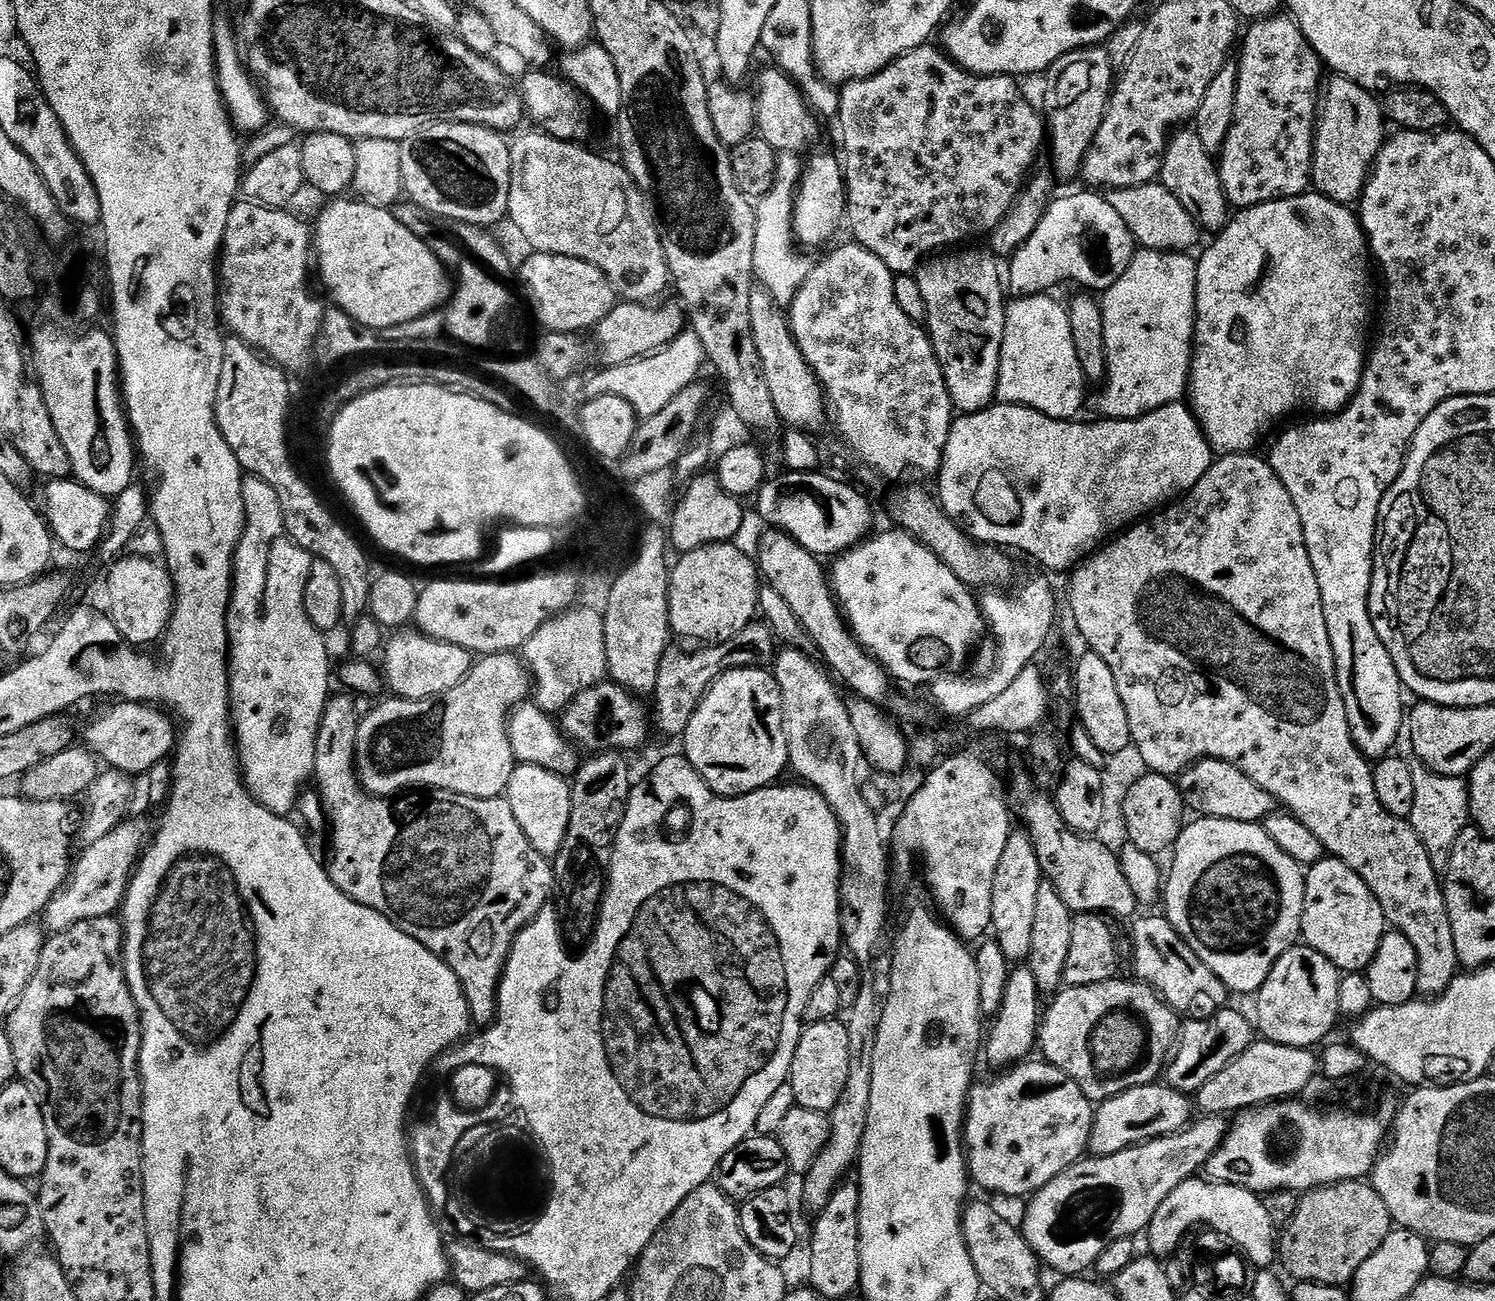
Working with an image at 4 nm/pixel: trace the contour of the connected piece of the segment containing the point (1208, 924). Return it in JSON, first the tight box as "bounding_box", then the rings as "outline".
{"bounding_box":[1162,817,1306,990],"outline":[[[1203,817],[1203,818],[1196,818],[1193,819],[1194,822],[1192,825],[1190,823],[1181,831],[1181,834],[1174,843],[1174,853],[1176,852],[1176,857],[1172,860],[1172,873],[1167,873],[1166,876],[1166,885],[1163,887],[1162,890],[1162,907],[1164,906],[1166,913],[1166,919],[1172,924],[1174,930],[1178,935],[1182,937],[1190,946],[1191,950],[1194,950],[1194,954],[1198,956],[1209,967],[1209,970],[1213,972],[1214,975],[1218,977],[1226,986],[1227,989],[1232,990],[1236,988],[1240,988],[1245,984],[1248,988],[1253,988],[1253,990],[1259,990],[1263,987],[1264,983],[1267,982],[1268,975],[1271,974],[1272,967],[1278,962],[1280,958],[1282,958],[1285,951],[1289,948],[1293,947],[1297,943],[1298,937],[1301,935],[1302,932],[1302,925],[1304,922],[1304,893],[1306,891],[1306,884],[1304,885],[1304,874],[1306,874],[1305,869],[1301,867],[1301,865],[1294,860],[1290,856],[1290,854],[1286,854],[1286,851],[1282,850],[1282,847],[1278,846],[1276,842],[1274,842],[1274,838],[1270,836],[1267,832],[1265,825],[1263,823],[1250,823],[1246,821],[1228,821],[1226,818],[1214,818],[1214,817]]]}

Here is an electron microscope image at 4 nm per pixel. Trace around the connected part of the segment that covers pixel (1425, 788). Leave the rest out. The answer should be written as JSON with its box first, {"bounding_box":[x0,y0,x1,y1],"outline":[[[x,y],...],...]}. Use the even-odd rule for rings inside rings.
{"bounding_box":[1407,758,1470,876],"outline":[[[1415,758],[1407,763],[1414,783],[1414,804],[1408,821],[1426,846],[1435,872],[1442,876],[1447,870],[1450,850],[1456,838],[1470,822],[1468,783],[1463,777],[1433,772]]]}

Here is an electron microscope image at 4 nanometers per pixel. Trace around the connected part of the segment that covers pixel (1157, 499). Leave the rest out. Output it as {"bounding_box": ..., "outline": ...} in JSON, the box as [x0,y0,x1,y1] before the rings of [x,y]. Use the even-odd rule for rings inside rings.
{"bounding_box":[938,402,1214,573],"outline":[[[999,402],[983,408],[980,412],[957,415],[952,422],[952,429],[944,447],[944,460],[940,464],[938,473],[938,481],[940,480],[938,499],[944,513],[960,529],[967,532],[972,540],[981,545],[995,546],[1001,550],[1017,548],[1018,551],[1025,552],[1030,559],[1037,560],[1042,567],[1067,573],[1069,570],[1075,569],[1085,558],[1093,555],[1105,543],[1106,537],[1104,535],[1107,532],[1119,533],[1125,526],[1131,526],[1141,518],[1155,513],[1161,506],[1183,497],[1184,493],[1190,491],[1200,481],[1202,474],[1206,474],[1206,470],[1214,463],[1214,451],[1208,444],[1199,421],[1192,415],[1191,407],[1184,402],[1166,405],[1156,412],[1146,413],[1145,416],[1138,417],[1136,420],[1112,420],[1111,422],[1101,422],[1102,424],[1076,423],[1080,422],[1052,420],[1046,414],[1033,408]]]}

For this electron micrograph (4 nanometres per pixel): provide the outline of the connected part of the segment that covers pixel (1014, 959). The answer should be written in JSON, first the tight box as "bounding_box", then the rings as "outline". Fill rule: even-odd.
{"bounding_box":[992,829,1043,963],"outline":[[[1013,829],[1006,848],[1000,856],[999,868],[995,876],[994,898],[992,899],[992,928],[994,932],[998,932],[996,941],[1001,946],[1007,961],[1011,963],[1023,963],[1029,959],[1032,953],[1038,888],[1043,879],[1043,872],[1029,831]]]}

